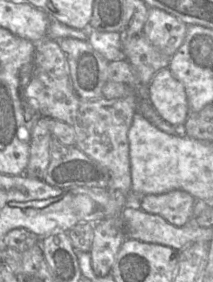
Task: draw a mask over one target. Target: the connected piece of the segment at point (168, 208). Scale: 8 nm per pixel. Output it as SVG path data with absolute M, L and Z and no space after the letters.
M172 190L163 194L145 194L139 208L164 218L168 223L182 227L189 223L196 199L186 191Z

